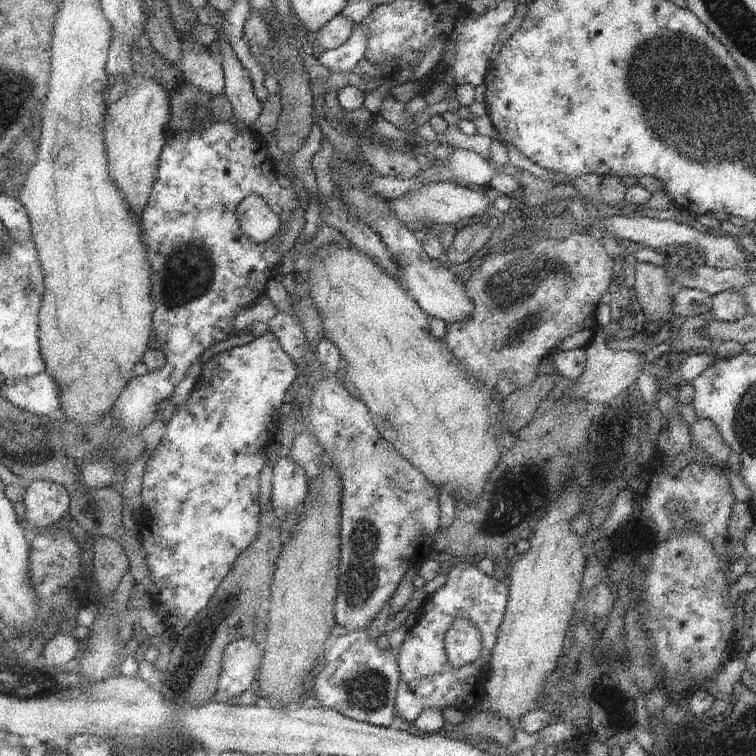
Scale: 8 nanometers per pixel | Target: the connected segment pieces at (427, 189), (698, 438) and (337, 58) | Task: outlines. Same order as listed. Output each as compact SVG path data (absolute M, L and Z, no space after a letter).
M450 181L428 184L415 191L402 195L400 198L390 201L392 212L406 224L426 220L430 222L430 227L434 223L458 224L464 217L485 218L488 205L492 202L493 196L484 192L473 191L468 187L462 187Z
M699 419L689 426L692 439L700 448L710 453L710 460L721 467L726 466L731 448L724 442L719 428L710 419Z
M366 25L356 27L352 38L344 46L324 52L320 56L320 63L336 73L358 71L358 64L364 58L369 58L370 37L371 32Z

